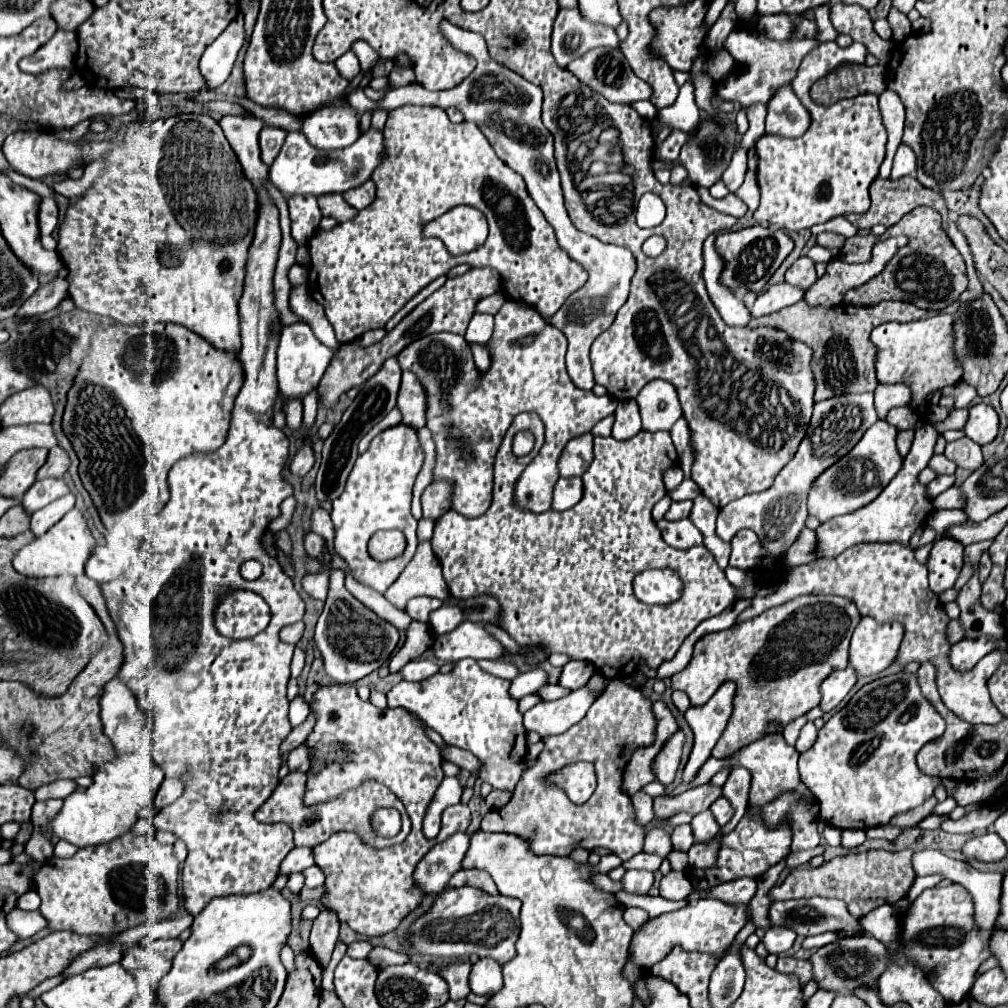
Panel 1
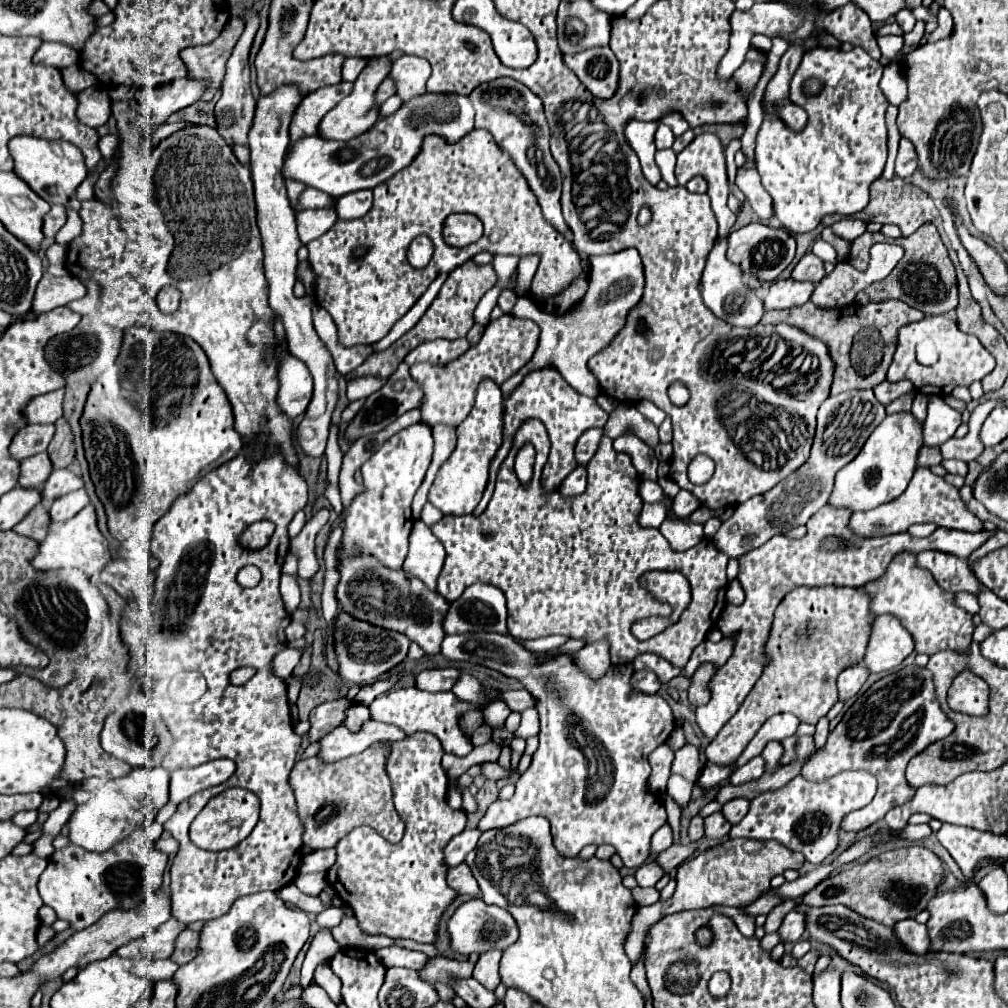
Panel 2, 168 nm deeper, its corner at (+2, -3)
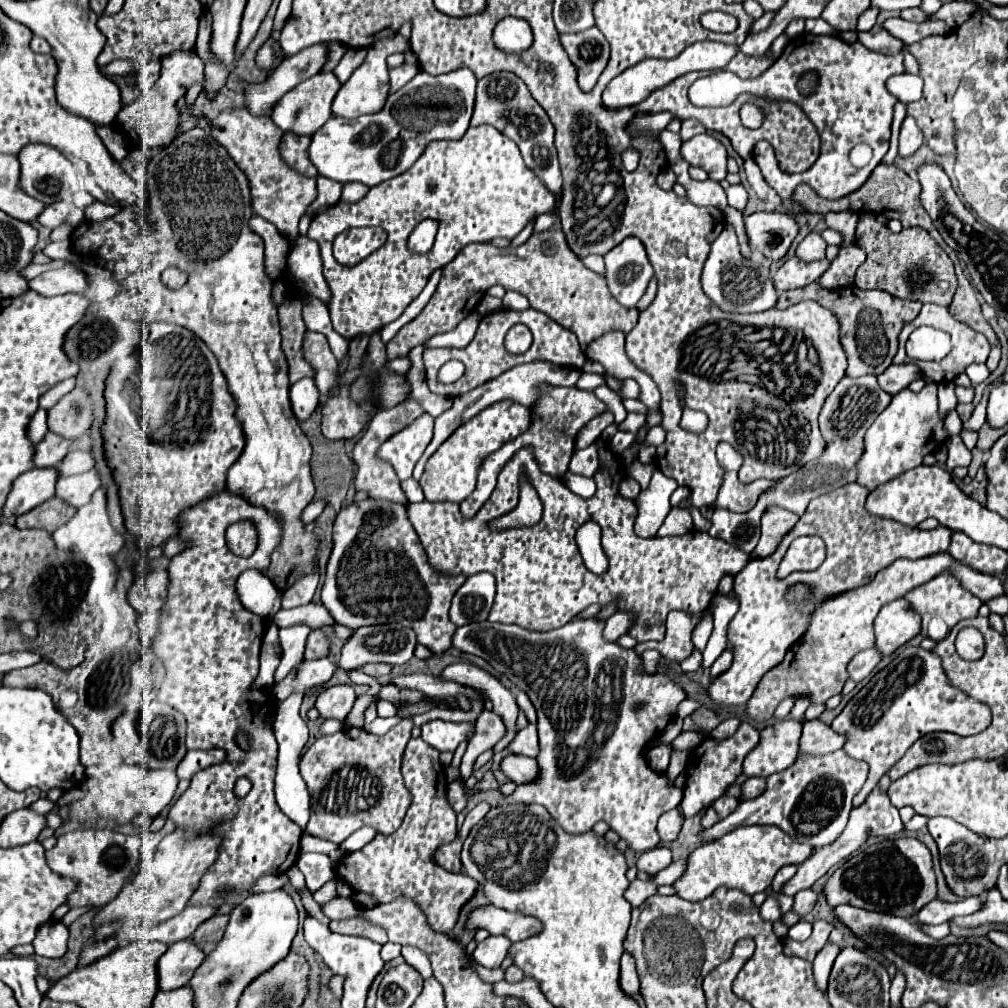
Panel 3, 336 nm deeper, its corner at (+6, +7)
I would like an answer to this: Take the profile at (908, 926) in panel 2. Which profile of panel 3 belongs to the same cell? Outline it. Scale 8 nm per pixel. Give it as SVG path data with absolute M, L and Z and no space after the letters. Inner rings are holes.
M919 924L919 926L921 926L921 930L923 930L927 936L937 938L937 940L949 934L949 924L939 924L939 926L927 926L927 924Z

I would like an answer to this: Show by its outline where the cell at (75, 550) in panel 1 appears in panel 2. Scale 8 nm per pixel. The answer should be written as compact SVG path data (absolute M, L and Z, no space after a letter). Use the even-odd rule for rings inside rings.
M89 504L89 506L85 506L85 510L81 510L77 516L73 516L69 522L51 524L45 542L39 544L39 554L33 558L33 566L37 566L39 570L79 568L87 574L97 574L107 566L109 560L111 560L109 542L99 532L95 508L93 508L93 504Z

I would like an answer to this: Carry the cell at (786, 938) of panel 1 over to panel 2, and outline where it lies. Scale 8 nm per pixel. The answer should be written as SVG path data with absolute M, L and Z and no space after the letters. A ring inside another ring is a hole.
M793 910L785 916L779 934L783 942L797 942L805 932L805 914L801 910Z

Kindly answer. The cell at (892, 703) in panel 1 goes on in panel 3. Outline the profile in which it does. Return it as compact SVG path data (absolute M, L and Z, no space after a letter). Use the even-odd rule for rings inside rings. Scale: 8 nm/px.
M903 648L887 668L879 670L865 684L865 688L861 688L847 702L843 712L831 724L837 734L847 738L843 746L845 754L871 764L871 774L853 798L853 808L865 802L865 798L879 784L881 776L887 774L907 752L907 748L913 746L913 742L921 736L937 730L971 736L983 732L989 722L991 712L985 704L949 686L937 654L923 648Z

